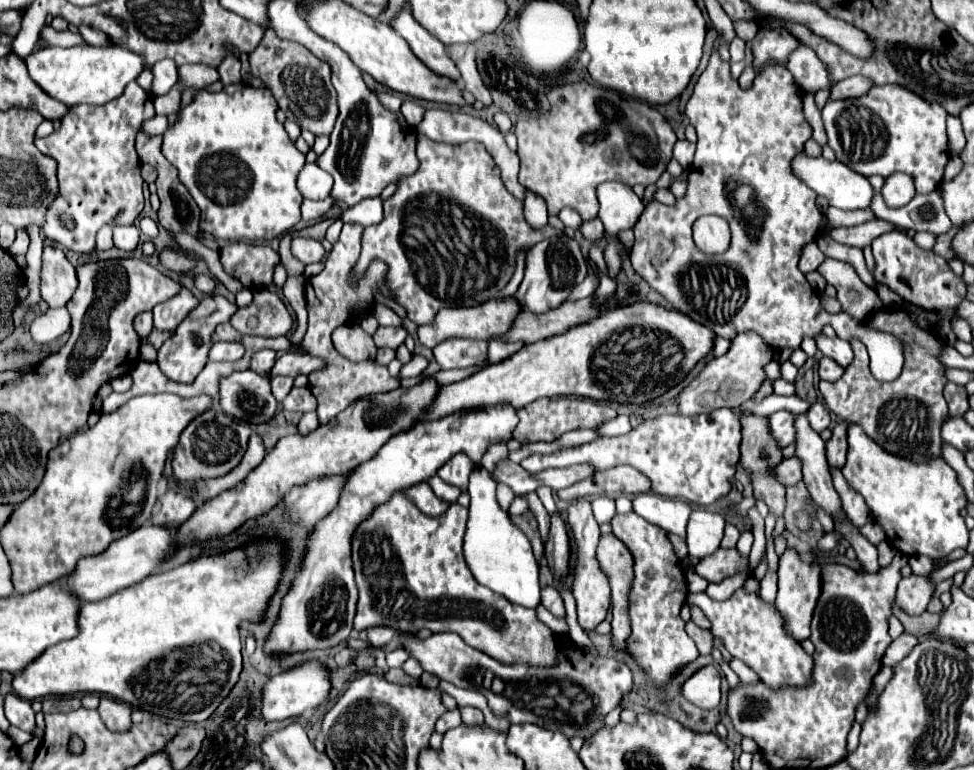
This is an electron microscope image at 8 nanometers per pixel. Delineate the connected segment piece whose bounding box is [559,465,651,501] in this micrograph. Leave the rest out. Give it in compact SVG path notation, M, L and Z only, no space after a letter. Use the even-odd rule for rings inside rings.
M619 465L607 471L599 471L595 477L579 481L569 489L561 489L559 497L565 501L575 501L591 495L617 495L617 493L647 493L651 491L651 481L637 469L629 465Z

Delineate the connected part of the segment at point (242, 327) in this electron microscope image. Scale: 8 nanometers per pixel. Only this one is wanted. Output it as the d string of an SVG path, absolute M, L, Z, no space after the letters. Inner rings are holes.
M255 289L253 301L247 307L239 307L231 317L231 325L243 335L279 337L287 335L293 319L283 301L269 289Z

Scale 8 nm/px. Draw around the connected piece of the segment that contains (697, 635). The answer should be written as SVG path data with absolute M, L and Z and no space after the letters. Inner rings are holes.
M689 621L689 623L685 625L685 631L687 631L687 635L695 641L695 645L697 645L697 649L699 649L701 655L709 655L709 653L713 651L713 641L715 641L715 637L713 637L713 633L711 633L709 629L701 629L701 627L697 627L693 621Z

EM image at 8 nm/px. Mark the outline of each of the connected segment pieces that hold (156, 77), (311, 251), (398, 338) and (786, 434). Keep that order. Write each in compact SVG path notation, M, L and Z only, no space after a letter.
M163 59L153 67L153 95L165 95L177 83L177 67L171 59Z
M295 237L291 241L291 253L305 265L309 263L317 263L323 259L325 255L325 249L319 241L315 239L303 239L303 237Z
M379 327L377 329L377 349L381 347L389 347L389 349L397 349L407 337L407 329L399 327Z
M777 411L769 417L769 427L773 433L773 439L779 447L787 447L795 441L795 427L793 427L793 413L789 411Z

